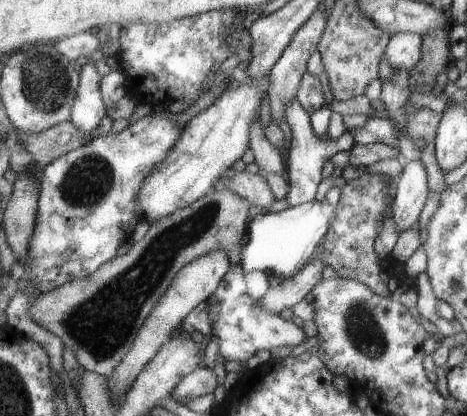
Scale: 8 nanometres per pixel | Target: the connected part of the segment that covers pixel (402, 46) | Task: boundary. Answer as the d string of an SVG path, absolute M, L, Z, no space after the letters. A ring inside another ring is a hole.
M401 33L392 37L386 59L394 70L413 70L422 59L423 39L415 33Z

